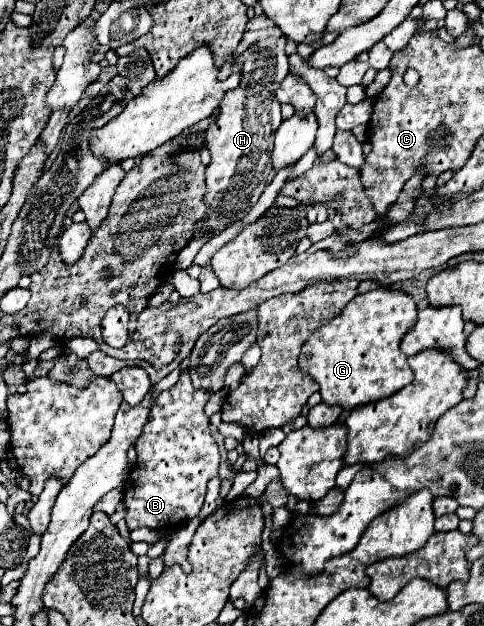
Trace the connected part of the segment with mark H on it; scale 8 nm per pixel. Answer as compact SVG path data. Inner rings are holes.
M253 16L247 22L245 34L237 50L229 56L219 72L219 80L229 78L233 60L251 50L241 68L241 82L233 92L227 92L219 104L219 118L207 132L207 148L211 150L211 164L207 166L207 212L217 214L217 234L229 224L247 216L253 204L265 190L271 172L273 134L281 126L281 104L275 100L275 90L287 76L287 38L267 16Z

